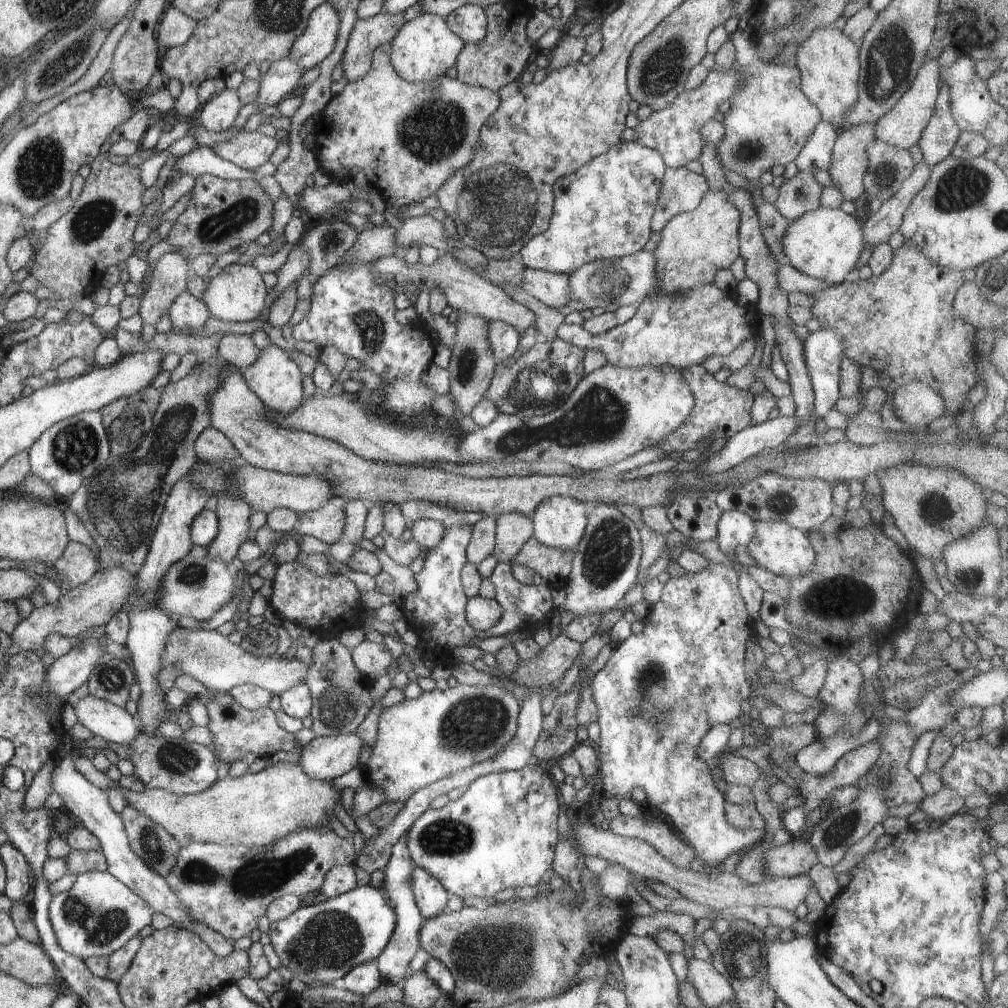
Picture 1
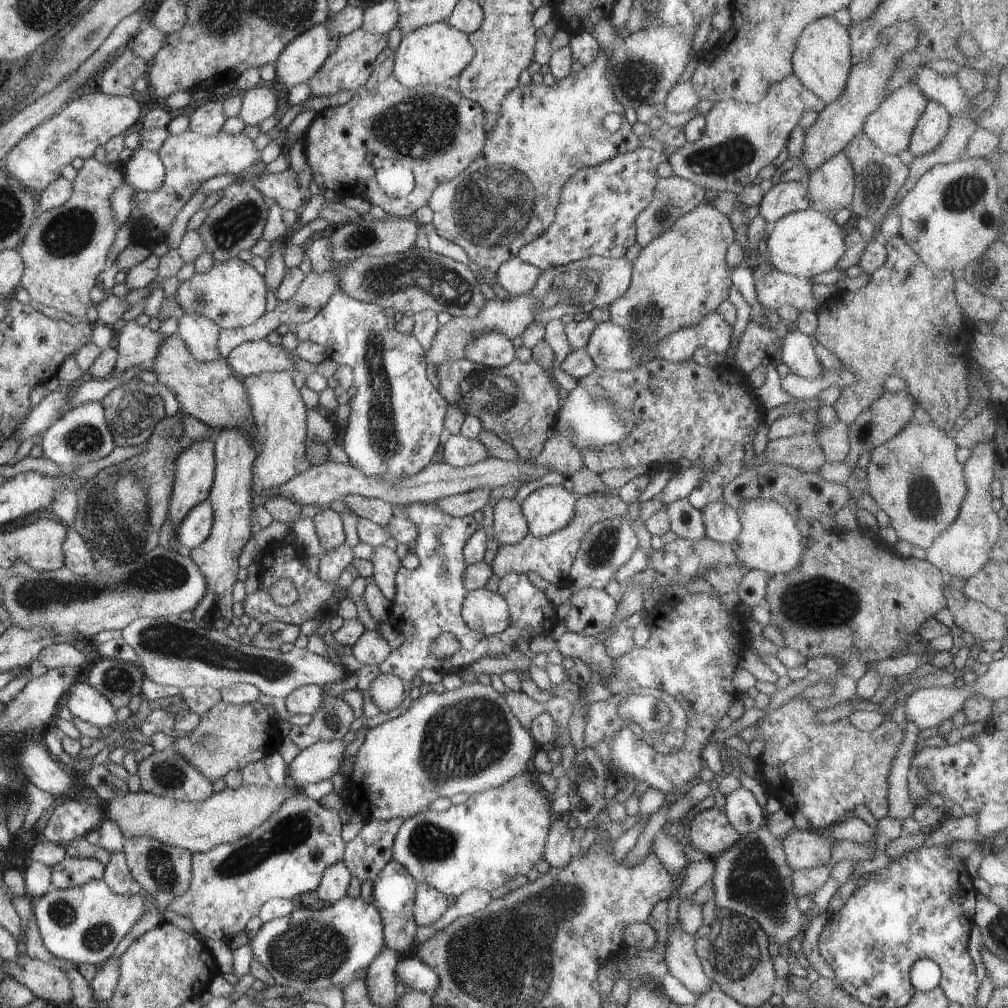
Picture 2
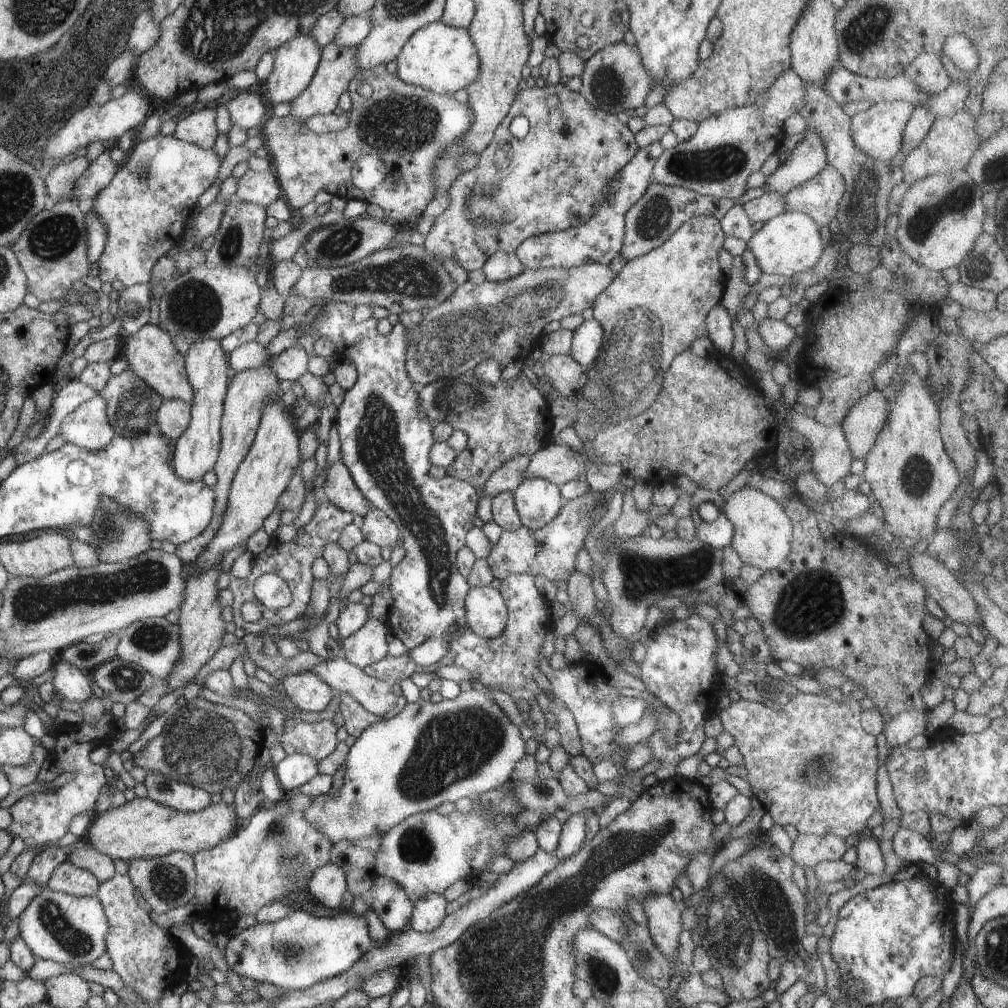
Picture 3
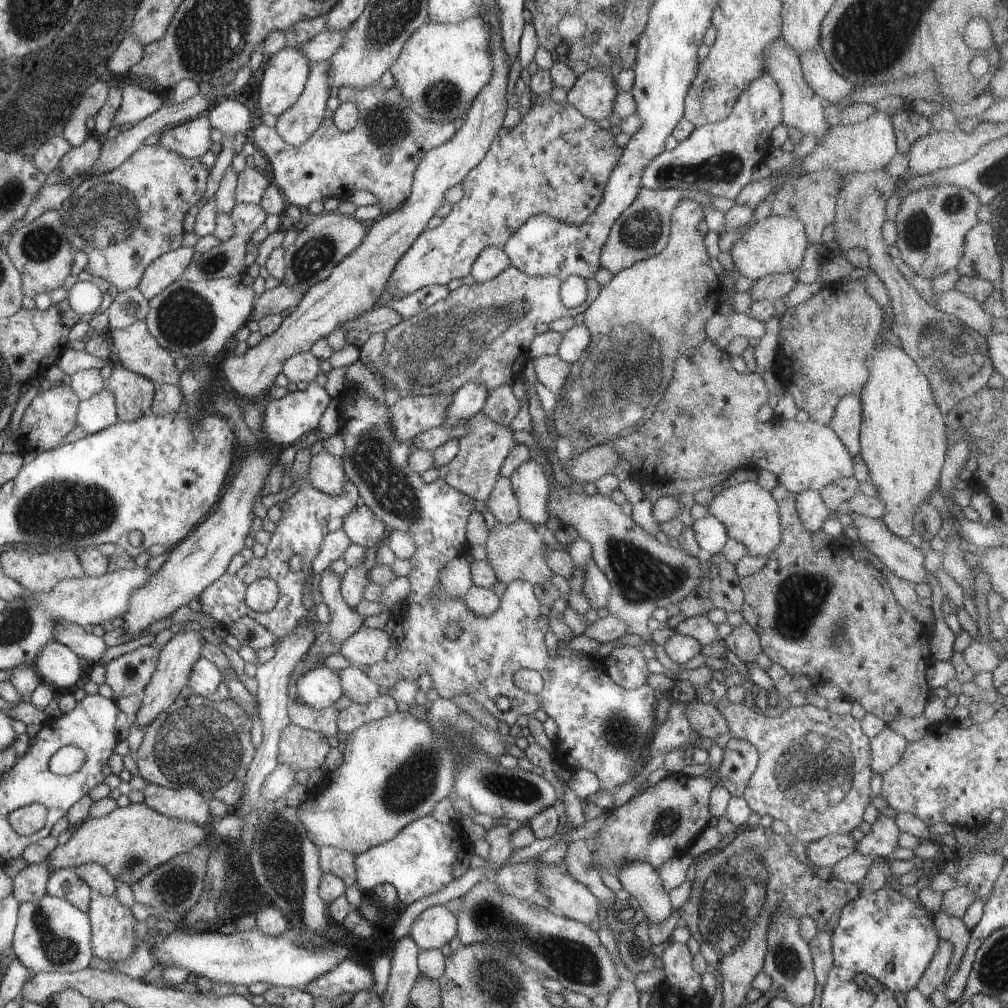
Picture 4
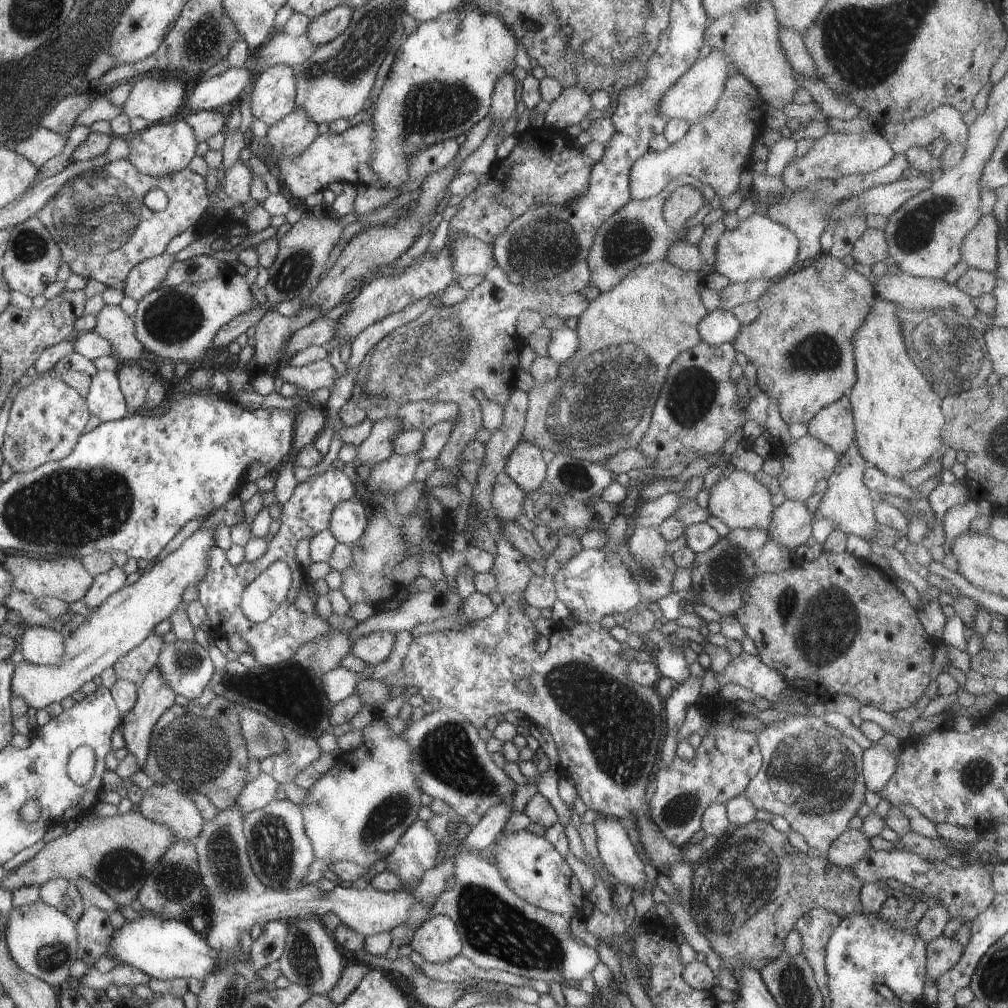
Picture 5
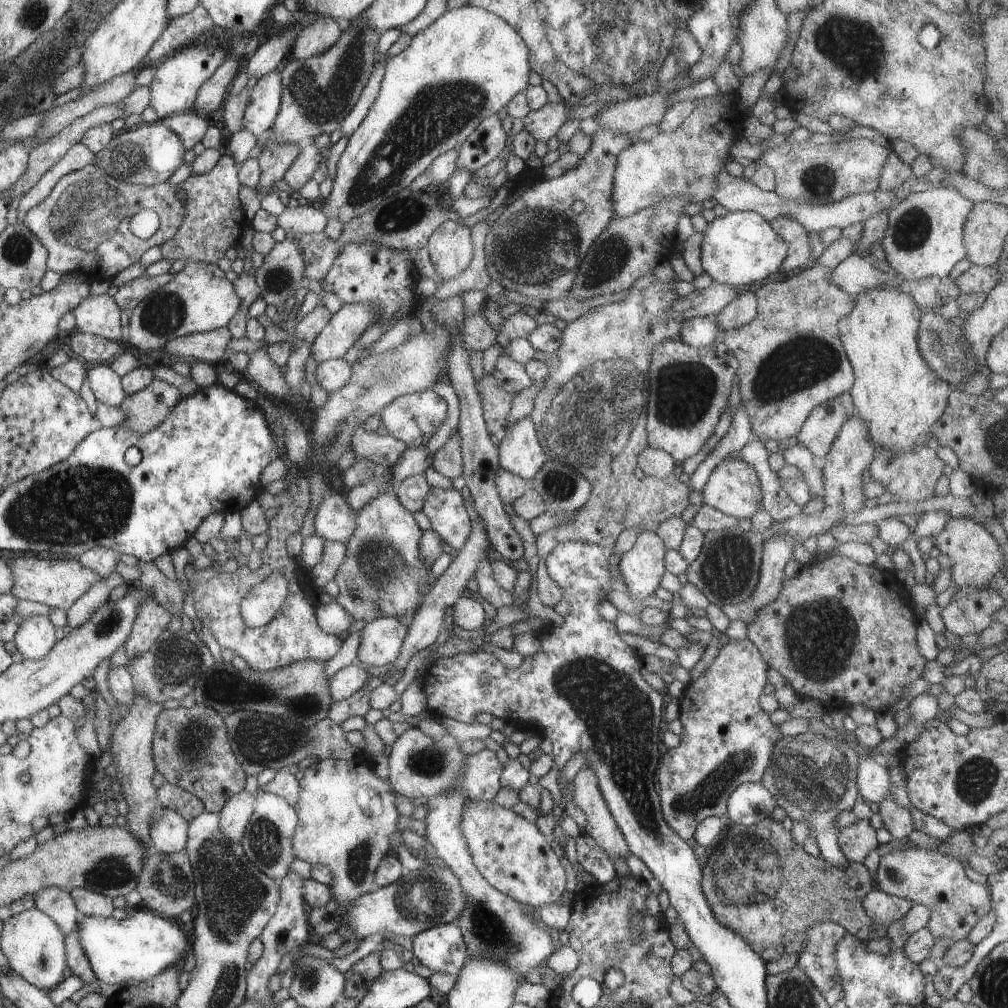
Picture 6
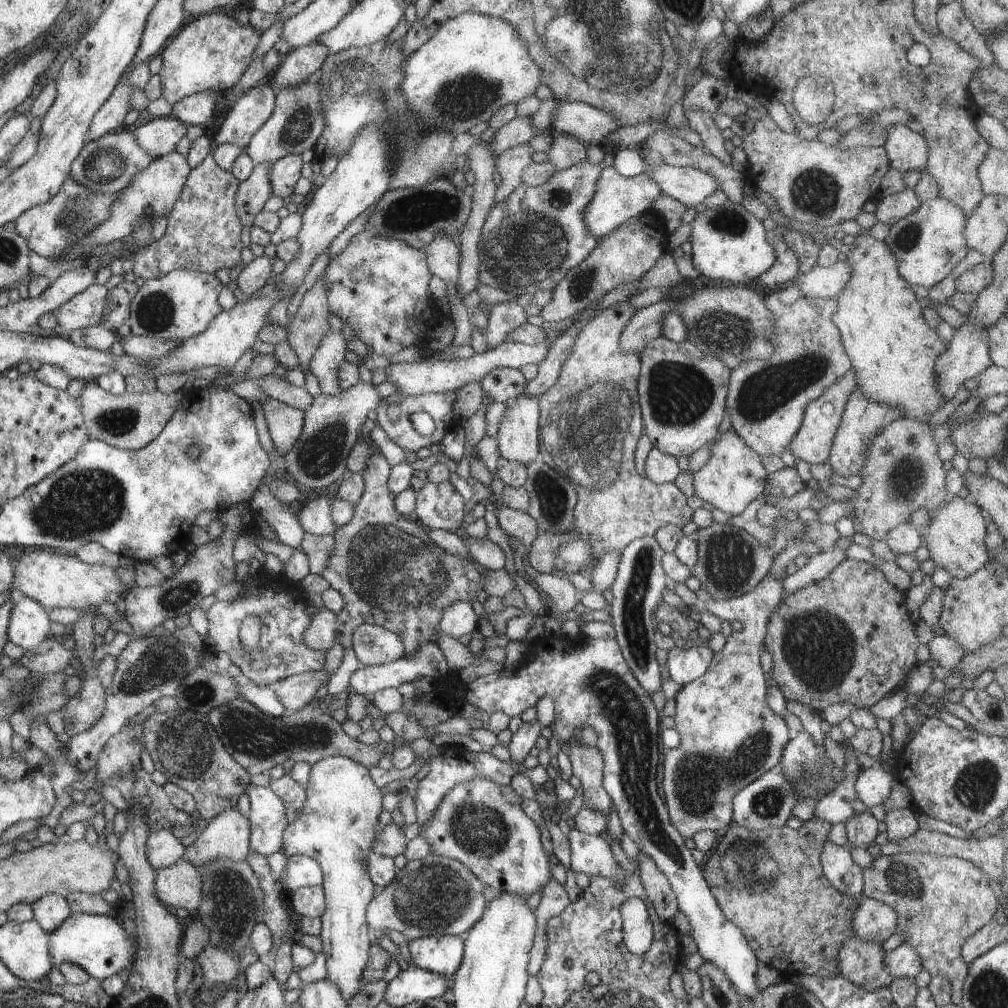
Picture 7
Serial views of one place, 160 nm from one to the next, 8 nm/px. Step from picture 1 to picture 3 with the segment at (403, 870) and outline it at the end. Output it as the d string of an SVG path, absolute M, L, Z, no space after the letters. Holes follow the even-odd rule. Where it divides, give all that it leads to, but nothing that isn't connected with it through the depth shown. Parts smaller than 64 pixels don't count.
M378 877L373 880L367 894L368 906L391 932L402 932L409 928L413 904L406 891L393 880Z

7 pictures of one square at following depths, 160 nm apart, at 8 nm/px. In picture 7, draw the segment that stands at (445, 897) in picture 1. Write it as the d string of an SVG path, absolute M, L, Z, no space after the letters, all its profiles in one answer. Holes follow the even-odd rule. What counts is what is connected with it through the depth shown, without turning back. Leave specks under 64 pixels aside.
M454 935L420 937L408 942L405 954L412 965L445 977L452 976L463 957L463 940Z

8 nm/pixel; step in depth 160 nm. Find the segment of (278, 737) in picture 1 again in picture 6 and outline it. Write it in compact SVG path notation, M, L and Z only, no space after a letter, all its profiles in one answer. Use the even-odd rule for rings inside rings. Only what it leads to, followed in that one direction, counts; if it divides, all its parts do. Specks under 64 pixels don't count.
M204 705L161 710L153 740L153 758L166 782L194 794L209 813L219 813L229 798L241 793L248 777L231 750L224 716Z

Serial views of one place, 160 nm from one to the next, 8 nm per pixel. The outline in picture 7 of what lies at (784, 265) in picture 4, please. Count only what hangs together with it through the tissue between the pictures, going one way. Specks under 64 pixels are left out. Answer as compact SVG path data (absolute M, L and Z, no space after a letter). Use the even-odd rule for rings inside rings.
M728 200L719 207L706 209L697 213L690 224L693 265L710 280L722 280L730 286L743 285L766 272L776 260L764 224L740 203Z

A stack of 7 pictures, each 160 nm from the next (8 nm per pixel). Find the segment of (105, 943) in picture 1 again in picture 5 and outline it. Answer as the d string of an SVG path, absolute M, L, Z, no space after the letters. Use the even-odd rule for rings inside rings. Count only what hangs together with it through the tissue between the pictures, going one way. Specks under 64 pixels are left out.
M38 901L16 907L7 916L5 943L14 962L59 992L69 983L69 968L78 957L76 923L62 911Z

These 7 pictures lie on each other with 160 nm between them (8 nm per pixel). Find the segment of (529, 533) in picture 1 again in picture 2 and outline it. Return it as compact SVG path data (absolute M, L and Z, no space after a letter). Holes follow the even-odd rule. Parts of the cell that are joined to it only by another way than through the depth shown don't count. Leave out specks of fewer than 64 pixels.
M502 498L494 506L493 526L490 530L502 545L520 542L529 532L521 505L516 499Z

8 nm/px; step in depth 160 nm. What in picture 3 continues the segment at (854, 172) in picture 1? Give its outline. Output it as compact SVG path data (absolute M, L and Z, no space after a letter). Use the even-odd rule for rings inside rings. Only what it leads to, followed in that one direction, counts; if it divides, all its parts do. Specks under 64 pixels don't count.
M830 165L785 194L785 210L811 216L820 228L836 218L839 202L846 192L842 175Z

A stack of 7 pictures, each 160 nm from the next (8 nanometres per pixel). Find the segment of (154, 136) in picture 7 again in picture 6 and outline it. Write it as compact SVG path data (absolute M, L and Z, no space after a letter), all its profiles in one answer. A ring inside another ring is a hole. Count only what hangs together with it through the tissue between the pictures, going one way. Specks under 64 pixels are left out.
M193 110L174 113L169 117L164 117L160 122L184 140L186 150L192 149L197 142L201 142L206 129L211 124L206 117Z

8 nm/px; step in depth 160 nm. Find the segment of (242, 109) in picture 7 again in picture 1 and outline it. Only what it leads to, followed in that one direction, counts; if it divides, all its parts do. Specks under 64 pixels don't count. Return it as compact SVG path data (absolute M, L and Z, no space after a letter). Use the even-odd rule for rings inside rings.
M328 2L317 6L308 19L304 32L294 41L289 59L306 72L318 67L335 47L340 19Z

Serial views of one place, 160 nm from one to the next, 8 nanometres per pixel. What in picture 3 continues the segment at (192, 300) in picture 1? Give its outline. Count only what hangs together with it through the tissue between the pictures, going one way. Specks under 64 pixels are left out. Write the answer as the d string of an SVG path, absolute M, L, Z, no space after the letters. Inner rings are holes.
M202 339L190 343L185 358L185 369L193 388L191 419L188 428L175 439L175 449L171 465L176 473L187 481L203 480L204 474L216 468L221 452L221 418L224 402L228 394L228 354L218 339Z

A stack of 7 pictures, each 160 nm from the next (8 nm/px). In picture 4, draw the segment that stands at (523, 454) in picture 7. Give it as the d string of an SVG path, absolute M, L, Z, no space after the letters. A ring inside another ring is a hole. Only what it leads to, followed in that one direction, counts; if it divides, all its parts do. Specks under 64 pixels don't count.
M530 458L509 476L519 502L521 518L534 526L547 522L549 501L549 479L544 468Z

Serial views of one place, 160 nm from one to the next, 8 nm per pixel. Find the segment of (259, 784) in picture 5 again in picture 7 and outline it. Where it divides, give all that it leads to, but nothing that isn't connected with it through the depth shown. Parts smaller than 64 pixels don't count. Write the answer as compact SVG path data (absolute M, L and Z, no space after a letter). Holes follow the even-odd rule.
M235 807L209 820L199 838L185 848L182 858L193 865L204 865L225 859L246 861L251 853L250 821Z

